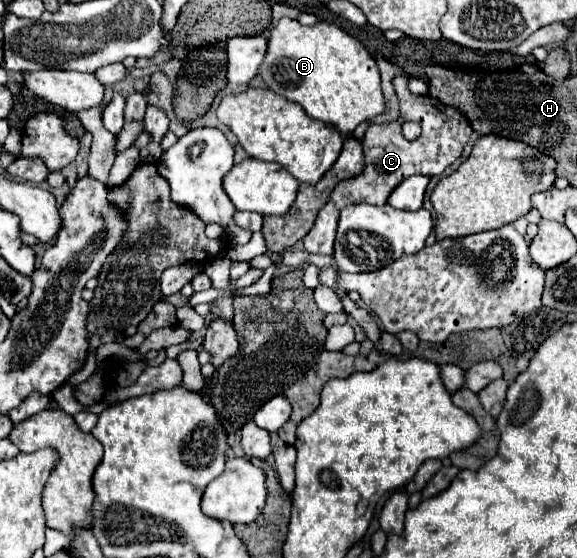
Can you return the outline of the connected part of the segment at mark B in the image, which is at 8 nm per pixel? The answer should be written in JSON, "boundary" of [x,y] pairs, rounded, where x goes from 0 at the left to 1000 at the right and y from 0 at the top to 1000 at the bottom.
{"boundary":[[[487,32],[484,43],[466,61],[466,82],[449,133],[473,165],[504,183],[522,186],[525,197],[546,215],[584,226],[584,233],[601,240],[608,240],[629,215],[640,215],[667,197],[653,108],[636,93],[636,86],[619,68],[570,39],[522,47],[515,36]]]}

